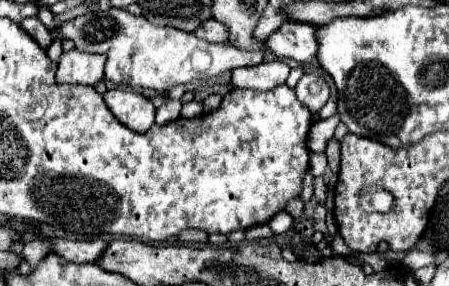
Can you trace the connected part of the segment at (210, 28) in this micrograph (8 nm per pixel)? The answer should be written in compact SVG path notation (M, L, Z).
M208 19L208 21L204 21L204 23L194 31L194 35L196 35L198 39L210 41L210 43L226 43L226 39L228 39L228 29L226 29L222 23L218 23L216 19Z

